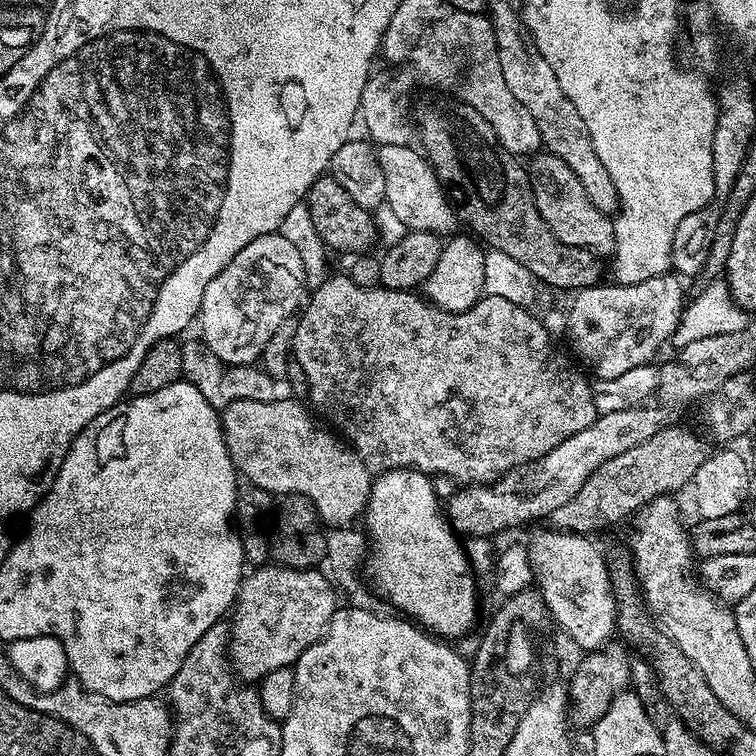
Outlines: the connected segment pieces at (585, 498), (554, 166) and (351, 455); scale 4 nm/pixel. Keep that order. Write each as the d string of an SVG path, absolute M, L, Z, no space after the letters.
M676 427L663 428L658 434L646 438L646 442L634 446L634 450L626 450L626 454L602 462L575 498L552 512L551 523L560 531L592 534L592 531L616 524L628 515L629 519L659 496L676 494L679 488L687 489L698 474L698 468L708 460L710 449L707 442L690 429Z
M540 150L533 158L532 164L530 163L528 178L532 182L532 193L538 206L538 214L542 214L546 226L550 226L553 234L562 242L566 242L566 246L585 248L601 258L611 257L615 253L613 217L598 210L598 206L594 206L594 202L586 198L586 190L582 182L578 182L578 174L574 174L574 170L570 170L570 166L562 162L562 158L558 158L553 152Z
M277 398L271 400L270 402L250 402L249 400L235 400L230 402L227 407L221 411L221 424L223 426L223 436L226 438L227 449L231 452L231 460L234 462L237 473L244 477L246 480L258 486L260 489L264 489L267 492L272 493L276 496L285 495L298 495L306 496L314 502L315 508L320 514L321 521L331 527L345 527L351 525L356 519L356 521L363 515L364 510L368 505L370 490L372 489L373 475L362 462L359 455L347 441L341 440L333 431L328 430L326 432L324 429L315 426L310 414L311 411L309 407L302 402L297 402L295 399L287 398L288 400L283 400L283 398Z

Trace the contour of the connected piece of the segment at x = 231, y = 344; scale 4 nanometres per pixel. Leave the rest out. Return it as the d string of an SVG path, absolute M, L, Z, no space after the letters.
M279 232L259 236L254 238L254 242L250 242L250 246L242 246L242 250L234 254L230 266L226 266L226 270L222 270L222 274L218 274L218 278L214 278L210 286L206 286L198 317L199 339L223 364L255 365L266 350L270 338L274 337L278 326L295 317L305 300L306 281L298 250L294 250L293 244L286 242L286 238L282 238Z

